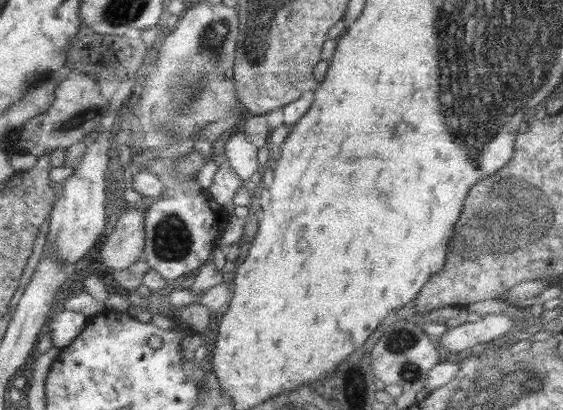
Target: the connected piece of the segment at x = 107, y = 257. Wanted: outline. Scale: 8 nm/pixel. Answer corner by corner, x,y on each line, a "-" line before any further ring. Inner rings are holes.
151,199
146,200
142,205
130,205
125,211
119,212
119,218
116,226
109,228
112,234
106,237
106,242
100,251
100,258
102,263
106,264
109,270
112,269
126,269
132,263
143,258
145,249
145,227
144,214
150,208

